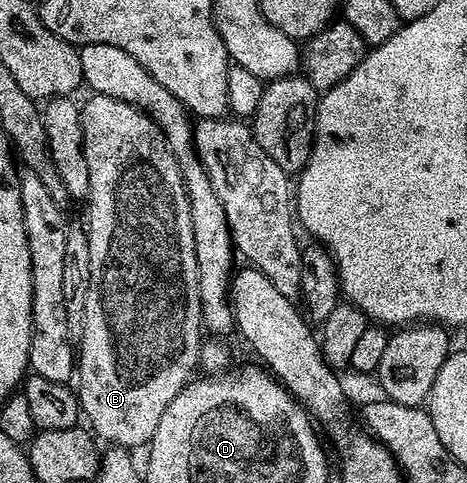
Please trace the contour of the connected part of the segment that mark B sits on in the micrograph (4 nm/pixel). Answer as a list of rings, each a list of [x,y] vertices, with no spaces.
[[[91,94],[88,95],[88,97],[87,101],[82,101],[81,111],[79,113],[81,126],[83,127],[85,162],[89,166],[89,190],[91,191],[89,205],[91,204],[91,213],[88,214],[87,225],[85,225],[87,241],[89,242],[89,295],[87,295],[85,305],[85,322],[83,323],[83,329],[77,333],[77,395],[82,415],[85,417],[85,420],[88,420],[86,423],[89,425],[90,431],[94,433],[100,441],[108,440],[106,443],[116,448],[136,450],[135,448],[141,447],[140,449],[142,449],[144,446],[150,445],[151,439],[153,438],[153,430],[157,430],[157,422],[161,422],[161,414],[165,414],[165,409],[169,407],[169,402],[173,402],[173,398],[177,398],[177,394],[181,394],[181,390],[192,379],[193,373],[191,373],[191,371],[196,371],[196,368],[199,365],[199,350],[204,343],[205,336],[201,331],[203,315],[201,314],[201,302],[199,301],[197,258],[195,257],[195,247],[193,246],[193,218],[191,217],[191,211],[189,210],[187,191],[183,185],[183,171],[181,171],[179,163],[177,163],[175,156],[171,153],[171,147],[167,145],[167,140],[163,136],[163,131],[155,125],[154,118],[148,116],[146,111],[137,107],[137,105],[130,104],[129,102],[121,102],[117,98],[109,98],[108,96],[101,96],[98,94]]]

